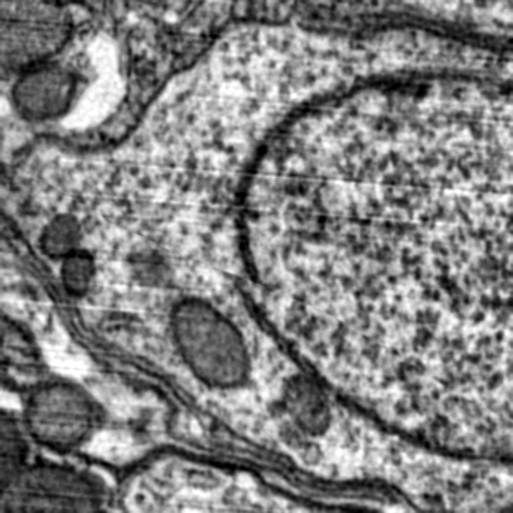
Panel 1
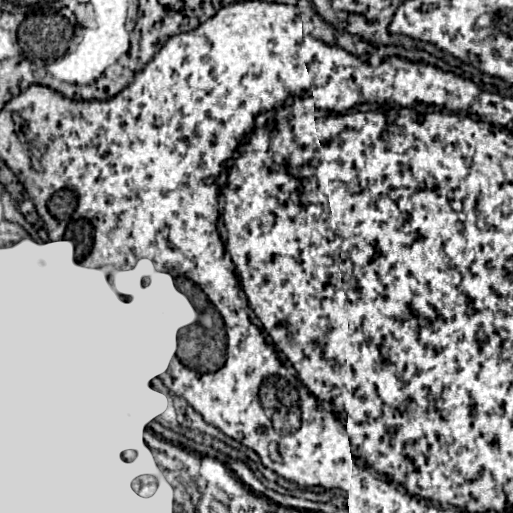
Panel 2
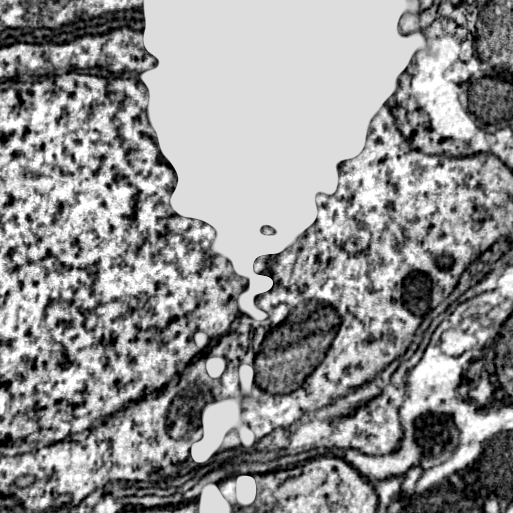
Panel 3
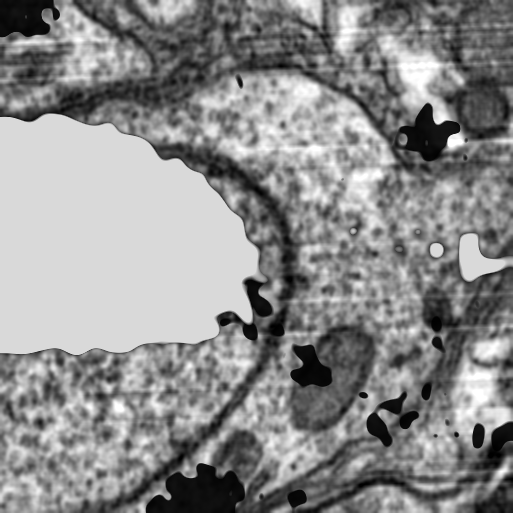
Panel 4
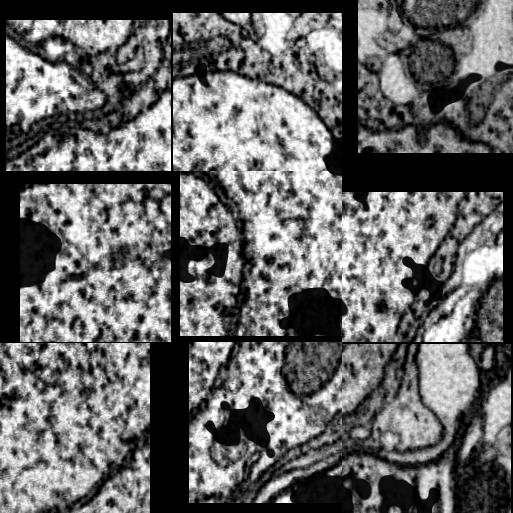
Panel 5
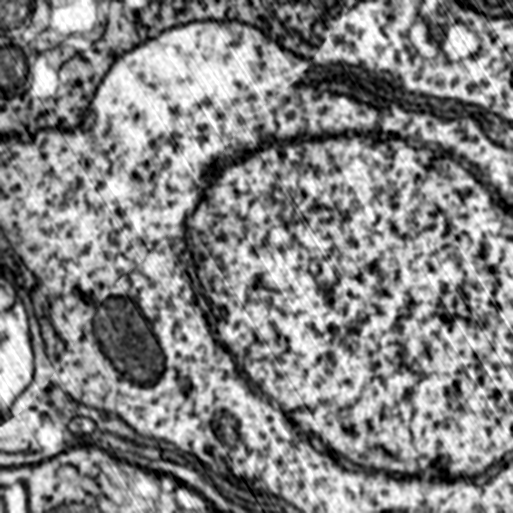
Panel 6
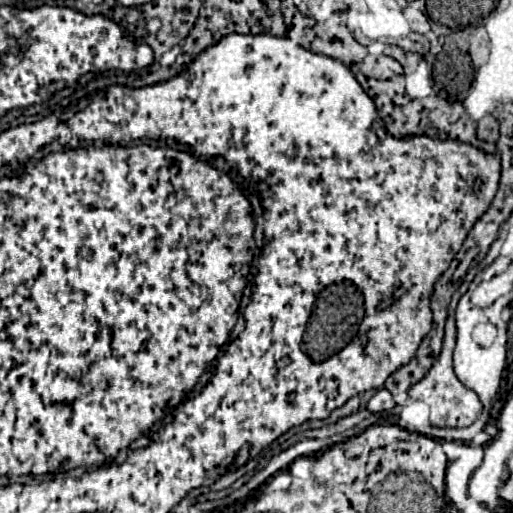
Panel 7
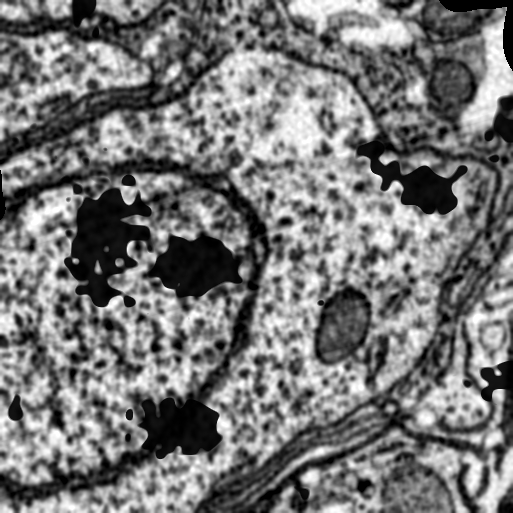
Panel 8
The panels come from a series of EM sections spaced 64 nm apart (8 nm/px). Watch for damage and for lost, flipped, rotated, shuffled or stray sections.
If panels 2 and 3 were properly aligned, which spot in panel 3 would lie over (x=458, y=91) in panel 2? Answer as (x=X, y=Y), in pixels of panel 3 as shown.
(x=82, y=44)

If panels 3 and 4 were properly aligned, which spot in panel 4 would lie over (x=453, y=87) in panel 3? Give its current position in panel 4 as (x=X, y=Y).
(x=440, y=99)

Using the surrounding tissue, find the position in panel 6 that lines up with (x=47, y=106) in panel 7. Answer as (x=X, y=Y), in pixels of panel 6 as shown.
(x=393, y=102)

